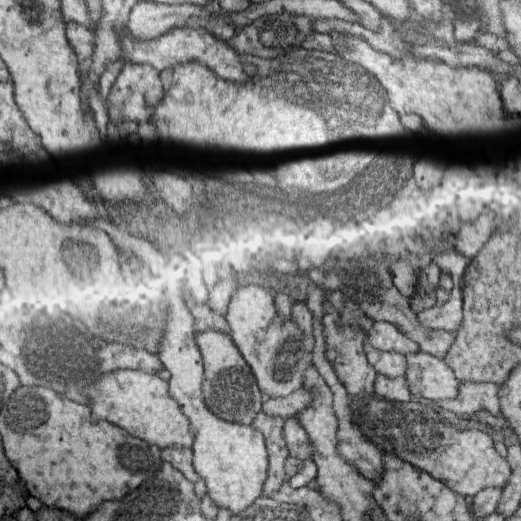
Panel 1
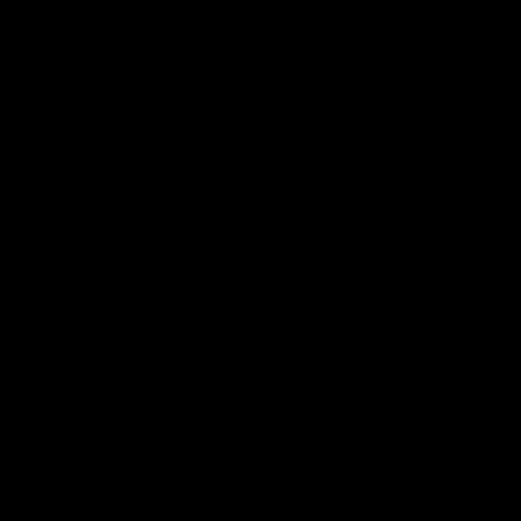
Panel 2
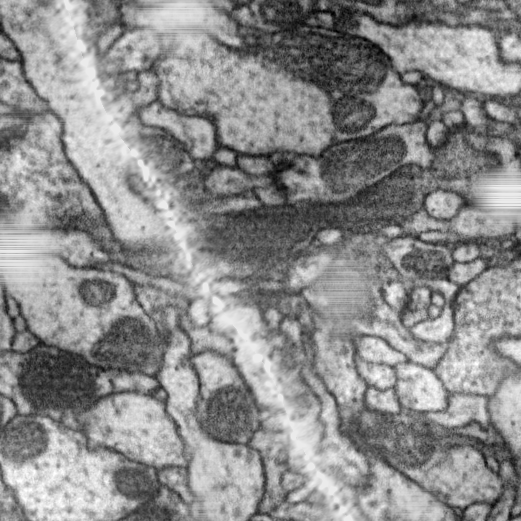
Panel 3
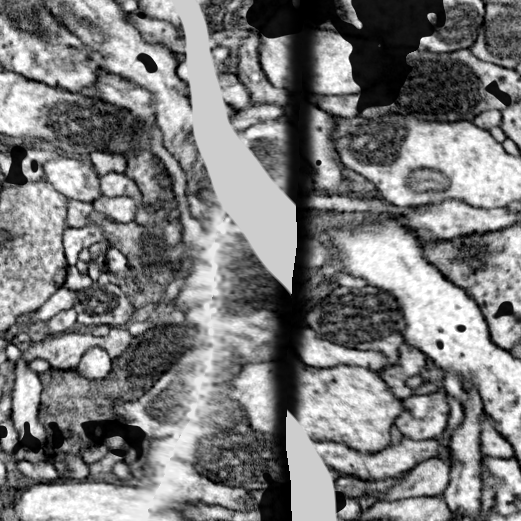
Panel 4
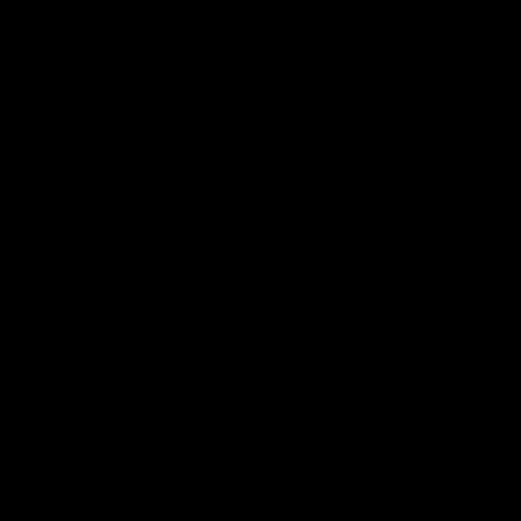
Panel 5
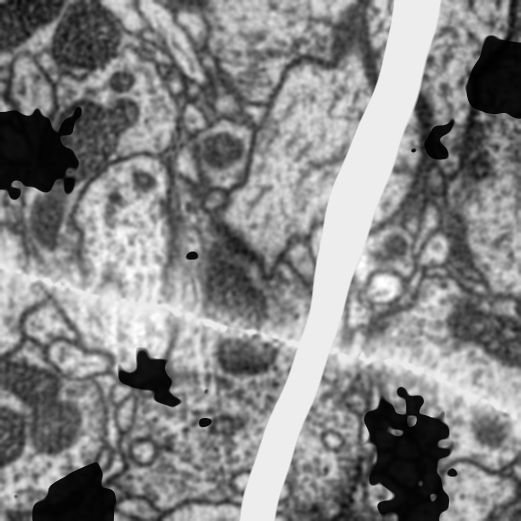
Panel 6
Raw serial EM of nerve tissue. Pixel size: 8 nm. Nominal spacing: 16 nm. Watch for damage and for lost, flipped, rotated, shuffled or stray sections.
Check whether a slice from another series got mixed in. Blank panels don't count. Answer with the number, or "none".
6

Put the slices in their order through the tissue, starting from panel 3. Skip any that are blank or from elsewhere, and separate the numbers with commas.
3, 1, 4

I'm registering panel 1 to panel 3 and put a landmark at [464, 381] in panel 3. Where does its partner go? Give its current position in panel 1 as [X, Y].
[473, 369]

